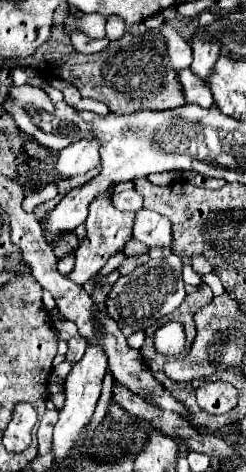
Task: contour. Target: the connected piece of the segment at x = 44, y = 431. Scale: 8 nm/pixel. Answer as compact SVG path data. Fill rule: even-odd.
M46 411L48 413L48 421L40 421L40 427L38 427L38 455L46 455L52 447L52 429L58 421L58 411Z

